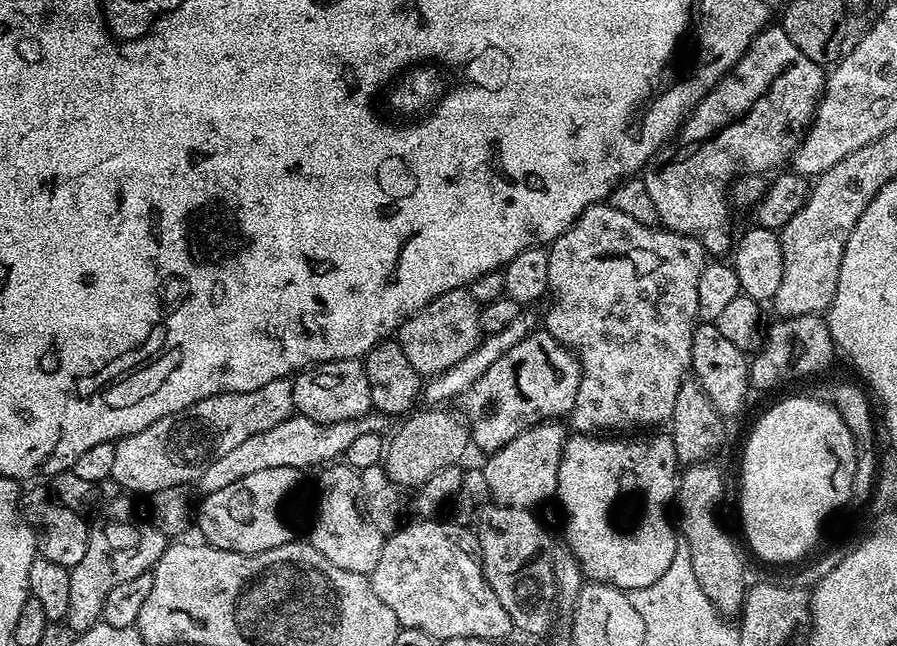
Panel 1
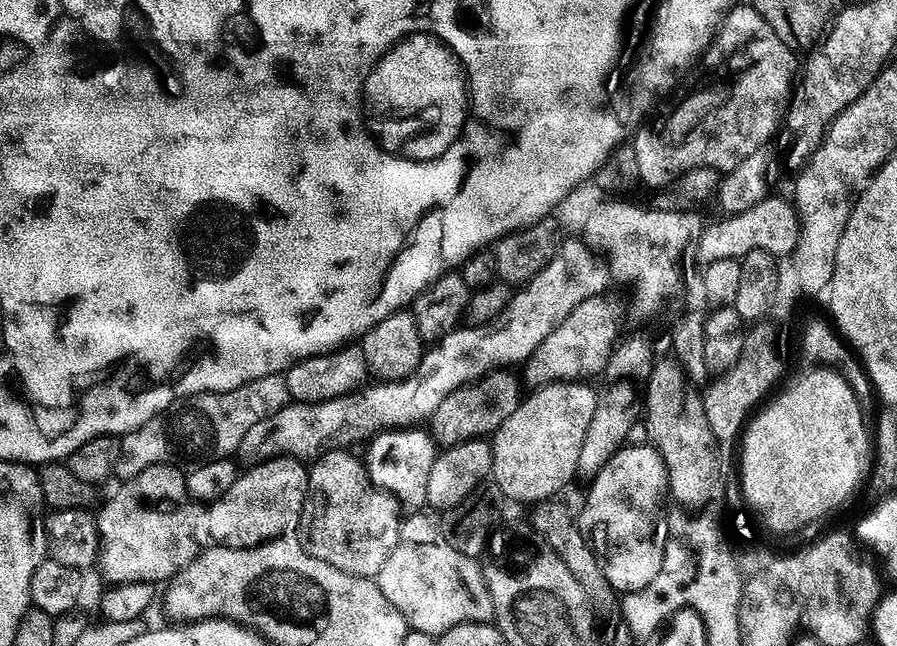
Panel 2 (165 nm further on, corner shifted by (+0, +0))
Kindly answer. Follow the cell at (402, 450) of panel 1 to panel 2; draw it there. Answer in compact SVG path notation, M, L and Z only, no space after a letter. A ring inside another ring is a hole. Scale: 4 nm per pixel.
M497 370L480 377L474 384L467 384L454 394L446 394L446 399L434 410L430 417L430 435L441 449L461 444L467 440L478 440L491 437L493 432L514 414L522 399L521 383L512 370Z

